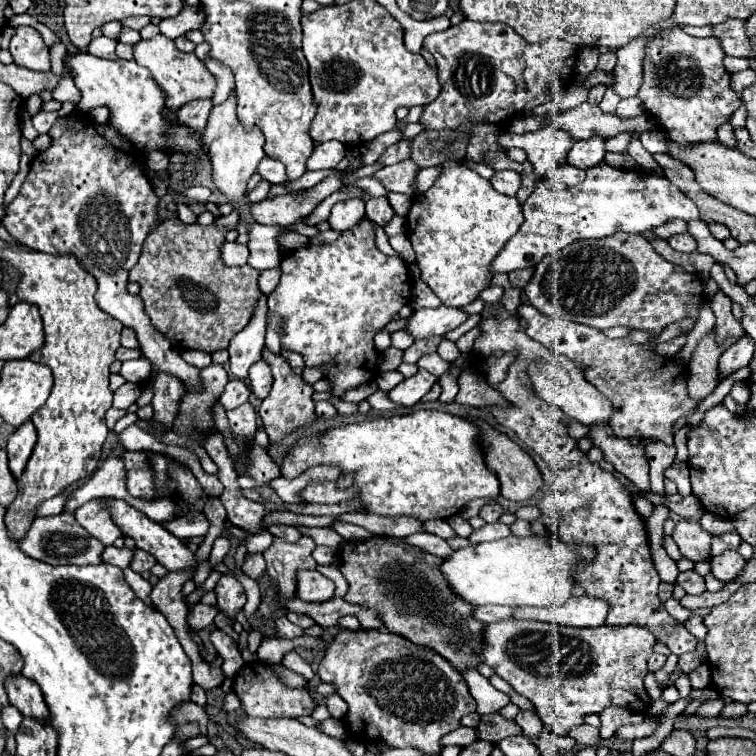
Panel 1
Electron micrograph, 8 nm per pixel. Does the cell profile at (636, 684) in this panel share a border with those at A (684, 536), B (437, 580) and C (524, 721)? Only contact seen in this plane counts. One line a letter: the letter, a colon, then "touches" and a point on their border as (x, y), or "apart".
A: apart
B: touches (480, 644)
C: touches (540, 719)

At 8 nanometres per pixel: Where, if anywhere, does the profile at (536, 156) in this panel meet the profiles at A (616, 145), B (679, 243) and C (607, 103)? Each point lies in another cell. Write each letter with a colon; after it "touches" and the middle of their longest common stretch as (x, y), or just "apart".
A: apart
B: apart
C: apart

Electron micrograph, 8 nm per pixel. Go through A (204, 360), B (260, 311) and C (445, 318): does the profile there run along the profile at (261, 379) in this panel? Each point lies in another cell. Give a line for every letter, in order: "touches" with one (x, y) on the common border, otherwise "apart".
A: apart
B: touches (251, 365)
C: apart

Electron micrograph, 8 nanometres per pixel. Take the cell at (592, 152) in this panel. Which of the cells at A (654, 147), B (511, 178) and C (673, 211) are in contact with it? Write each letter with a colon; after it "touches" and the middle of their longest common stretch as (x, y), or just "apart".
A: apart
B: apart
C: touches (594, 164)

